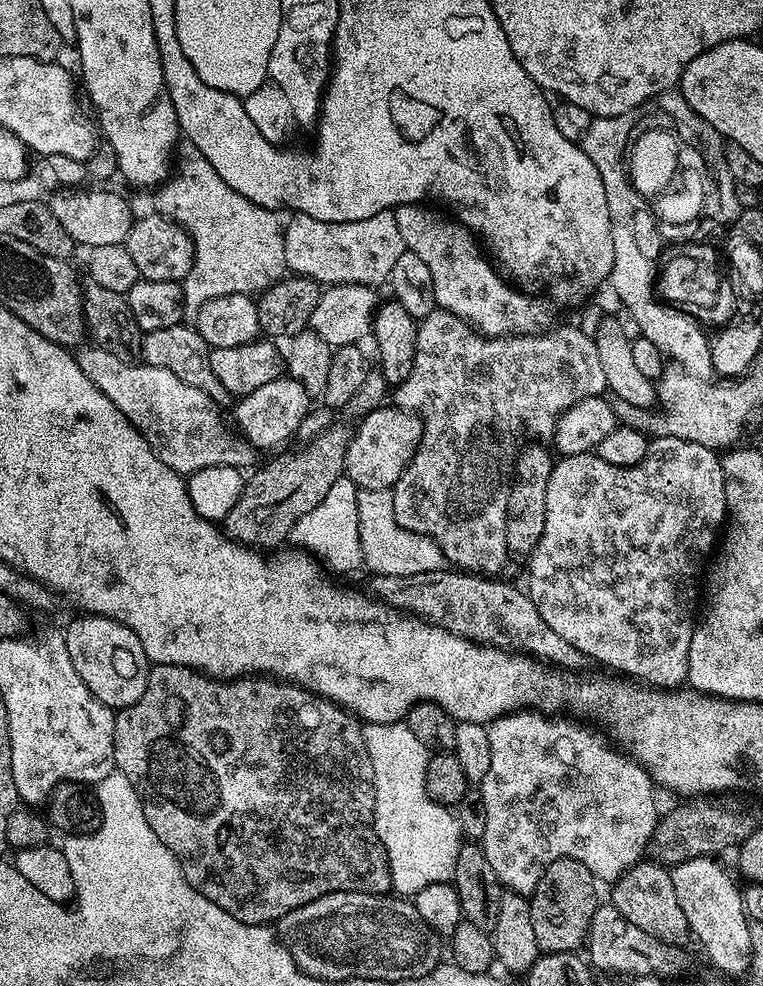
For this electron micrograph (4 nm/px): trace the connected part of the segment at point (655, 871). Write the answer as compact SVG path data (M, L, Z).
M648 858L641 859L640 863L623 872L611 888L610 903L616 907L618 914L622 914L622 918L626 918L626 922L638 926L638 930L646 930L646 934L673 946L684 946L690 940L688 919L686 914L682 914L682 906L678 906L672 873L665 865Z

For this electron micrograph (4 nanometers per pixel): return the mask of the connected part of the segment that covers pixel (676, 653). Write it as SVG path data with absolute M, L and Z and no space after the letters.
M657 436L649 443L646 458L642 458L642 462L629 468L610 466L610 462L602 462L602 458L590 452L583 452L577 456L560 456L553 463L550 482L546 482L546 527L542 530L542 538L538 538L538 546L527 561L529 564L526 591L534 606L538 608L543 621L559 637L566 638L575 650L580 650L589 661L597 660L598 663L613 668L616 671L613 673L636 682L643 682L656 690L676 690L687 681L690 638L698 623L698 593L702 588L702 573L717 543L718 533L725 523L728 511L724 471L720 462L721 457L713 449L698 442L673 436Z

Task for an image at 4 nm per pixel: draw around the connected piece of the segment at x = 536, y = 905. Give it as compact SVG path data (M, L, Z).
M558 858L550 862L550 866L546 866L528 901L534 938L541 953L576 952L585 947L590 918L594 918L594 910L598 907L596 887L596 877L574 858Z

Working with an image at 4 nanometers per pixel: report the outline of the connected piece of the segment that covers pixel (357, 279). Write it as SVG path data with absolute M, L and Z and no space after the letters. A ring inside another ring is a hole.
M392 210L374 214L374 218L337 224L318 222L318 218L298 212L287 217L284 245L287 271L317 280L321 286L346 283L379 286L391 277L394 262L398 262L406 250Z

